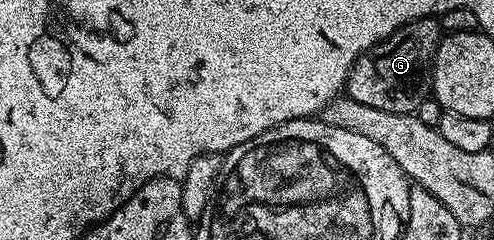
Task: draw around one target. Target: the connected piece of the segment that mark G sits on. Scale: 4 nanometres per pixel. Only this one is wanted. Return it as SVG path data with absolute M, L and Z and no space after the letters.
M435 17L416 18L413 22L398 28L389 38L376 46L371 46L366 53L358 56L358 60L354 60L346 83L347 97L358 100L358 104L370 104L370 108L382 108L382 112L415 114L418 104L430 97L432 61L441 37L441 23Z

